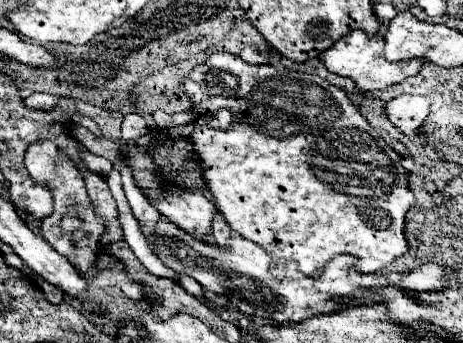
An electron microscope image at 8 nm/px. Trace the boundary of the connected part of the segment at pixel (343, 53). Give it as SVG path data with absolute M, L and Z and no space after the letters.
M352 30L350 34L346 34L338 42L334 42L334 46L330 50L326 50L320 58L324 60L324 64L330 72L352 78L356 82L356 86L366 92L384 90L388 86L394 86L394 84L402 82L404 78L418 74L418 70L422 68L422 58L410 58L406 62L386 62L382 50L384 50L384 38L380 38L380 36L370 38L370 36L366 36L364 30Z

